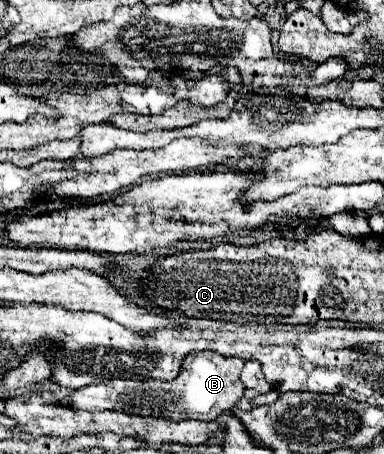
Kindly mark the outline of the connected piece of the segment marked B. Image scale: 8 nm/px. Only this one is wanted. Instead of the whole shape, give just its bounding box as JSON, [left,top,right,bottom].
[66,352,244,422]

